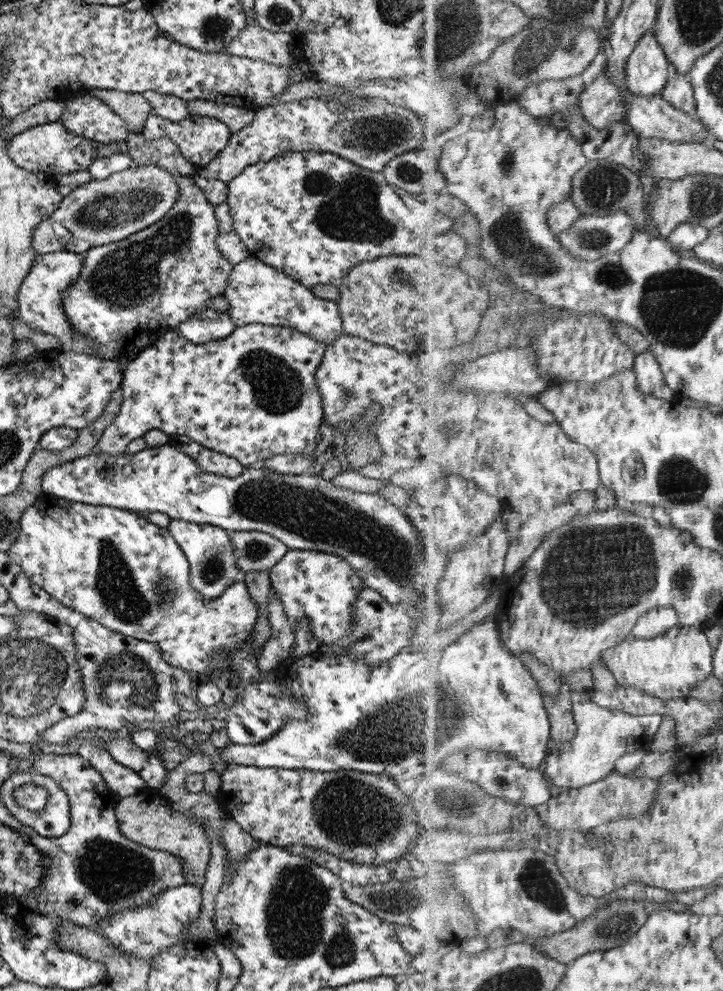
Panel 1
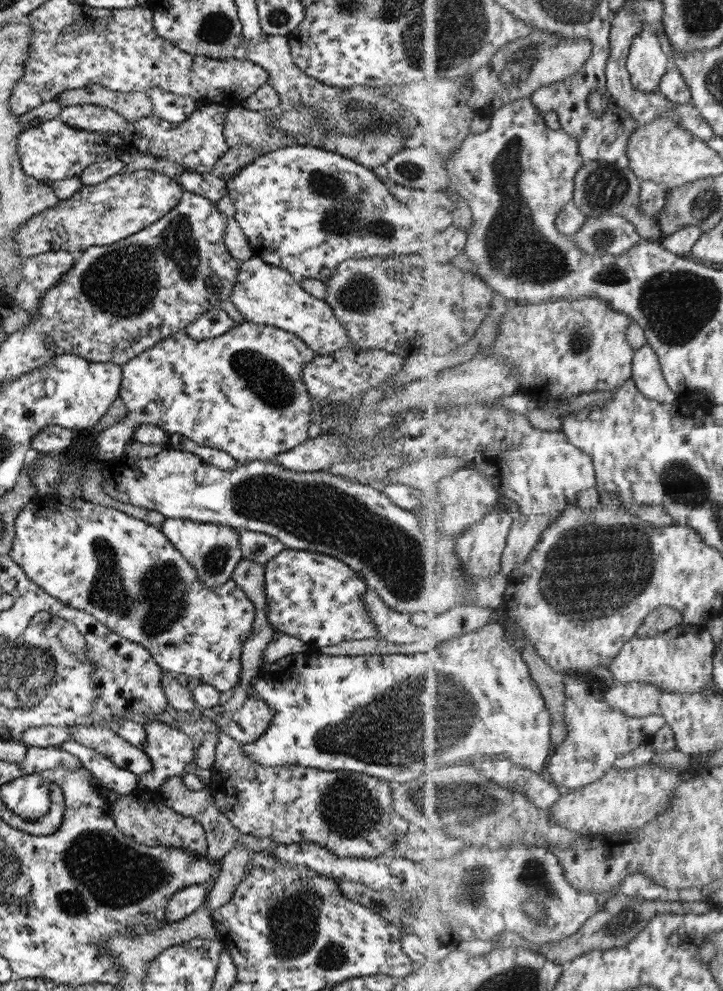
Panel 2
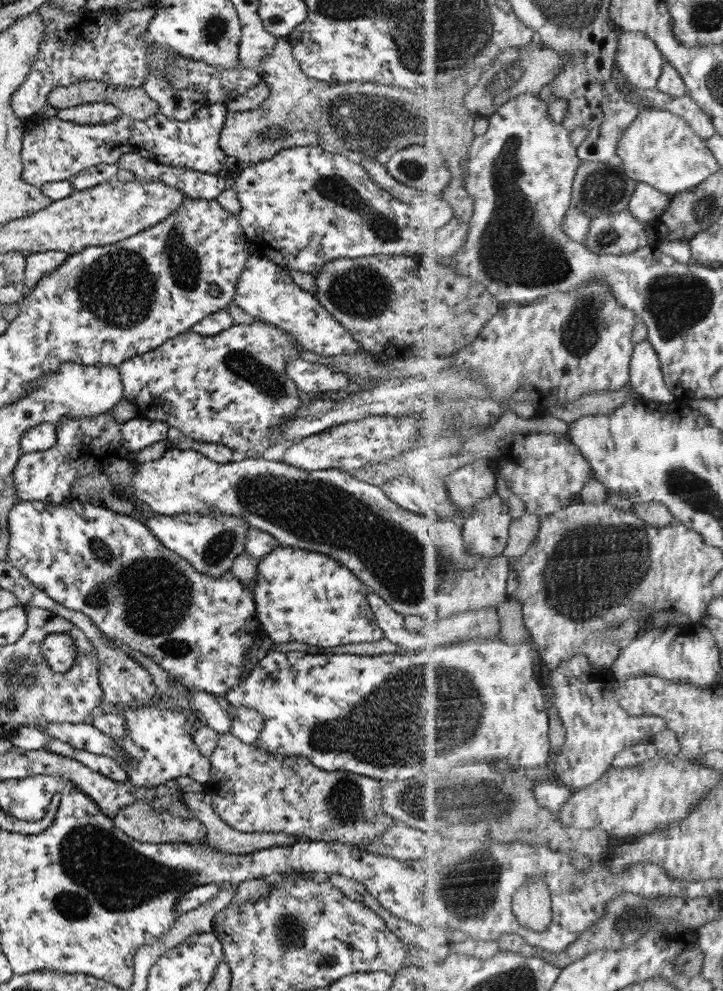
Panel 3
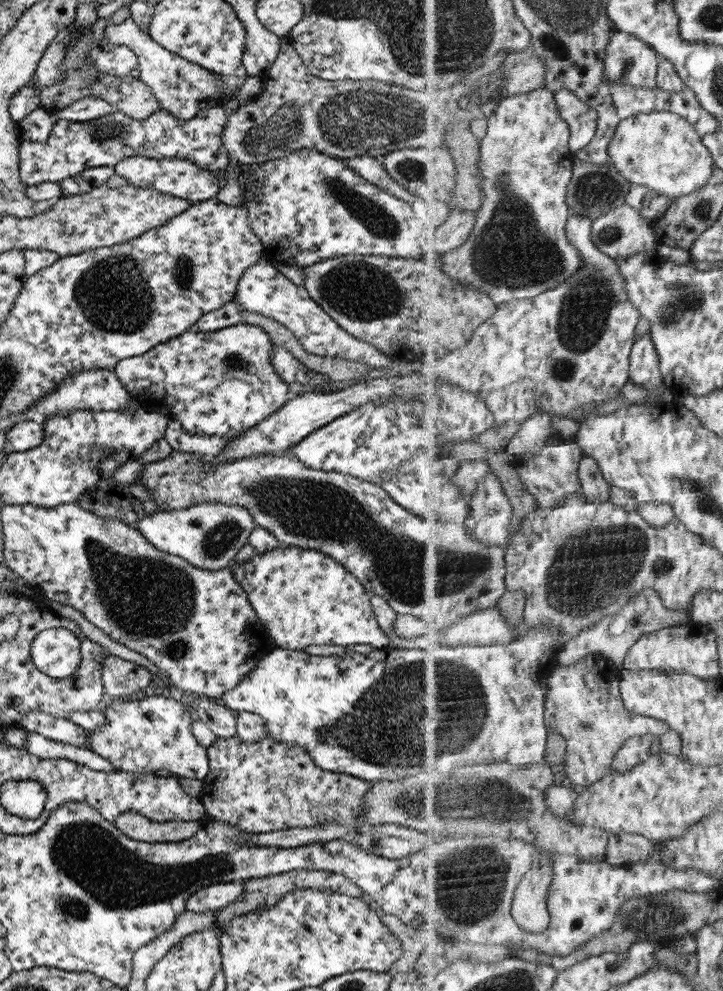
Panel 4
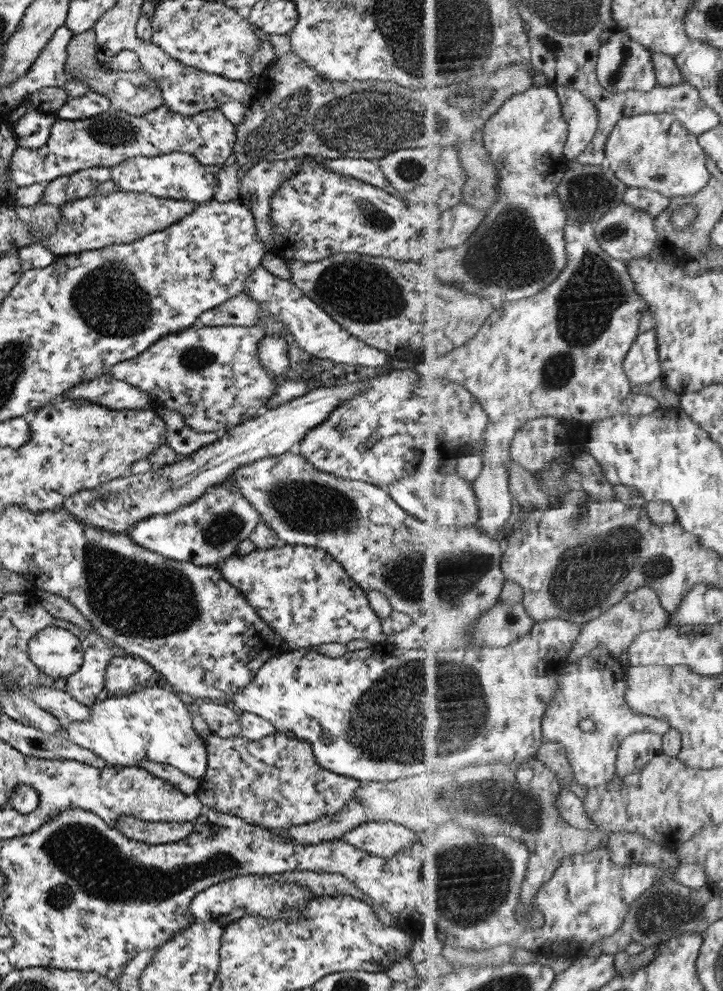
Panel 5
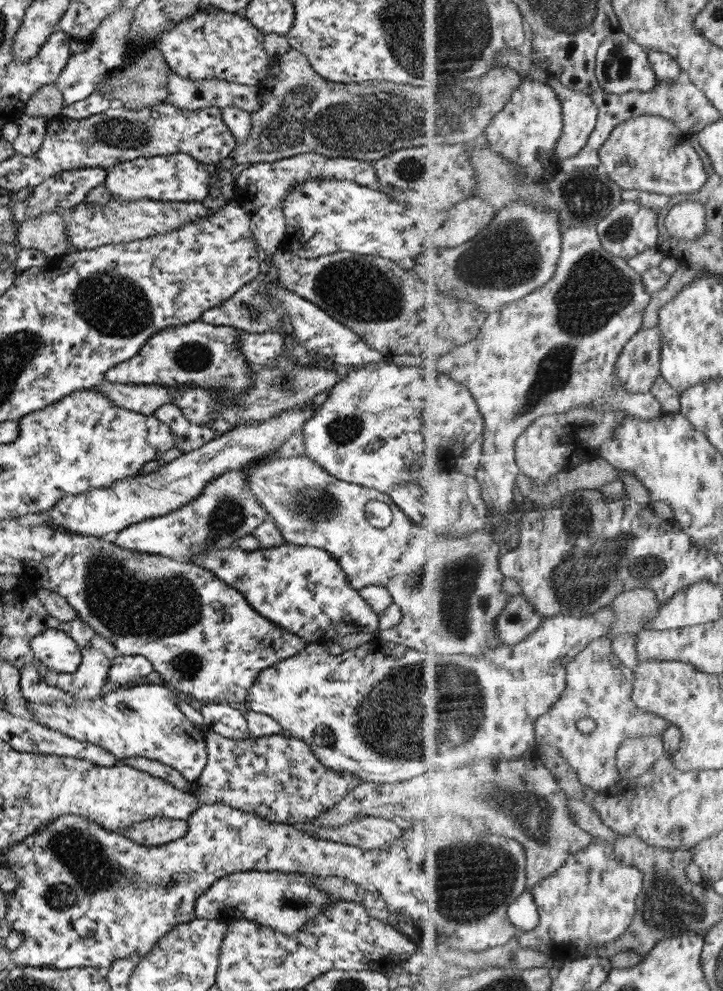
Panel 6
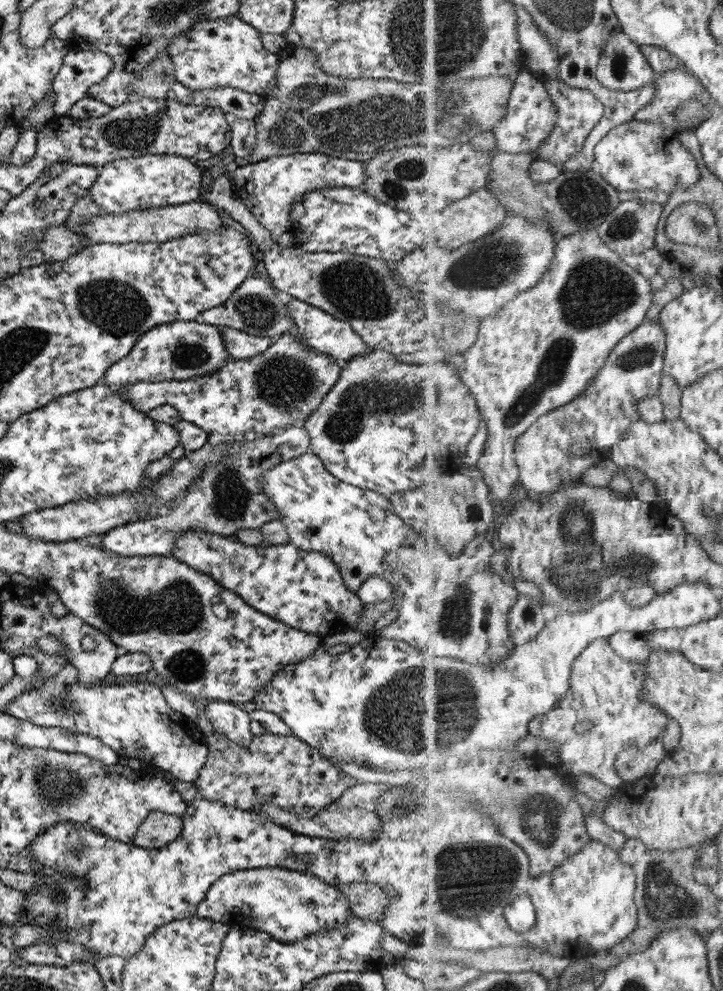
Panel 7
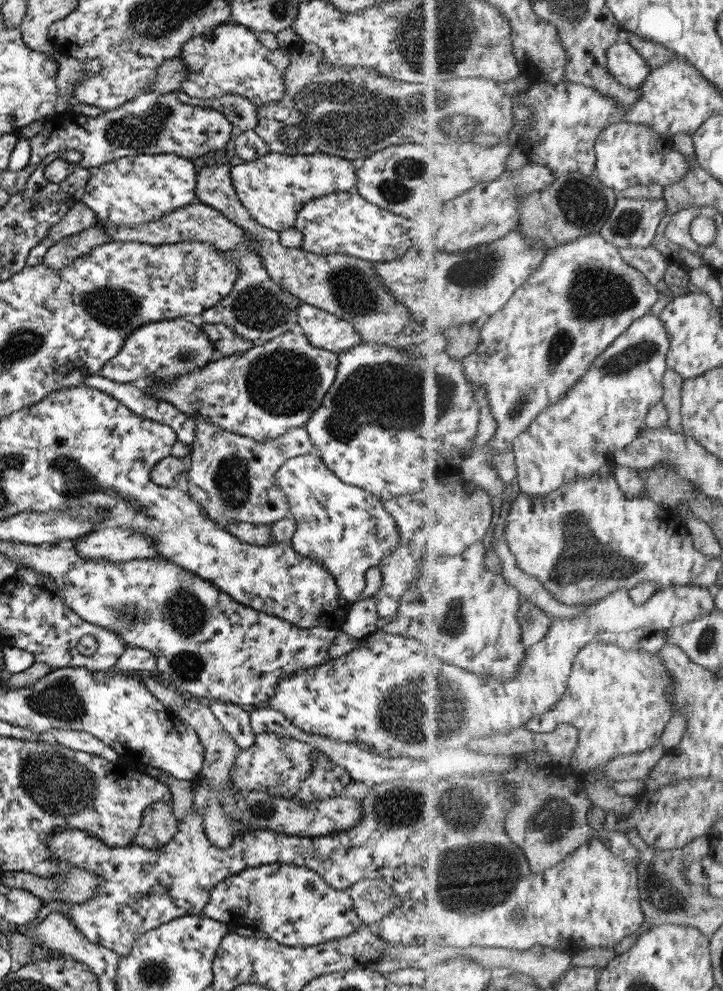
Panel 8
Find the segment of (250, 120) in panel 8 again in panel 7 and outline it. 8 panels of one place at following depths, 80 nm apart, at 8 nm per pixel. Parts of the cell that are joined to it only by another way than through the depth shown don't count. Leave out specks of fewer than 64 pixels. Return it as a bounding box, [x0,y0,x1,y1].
[169,82,263,120]

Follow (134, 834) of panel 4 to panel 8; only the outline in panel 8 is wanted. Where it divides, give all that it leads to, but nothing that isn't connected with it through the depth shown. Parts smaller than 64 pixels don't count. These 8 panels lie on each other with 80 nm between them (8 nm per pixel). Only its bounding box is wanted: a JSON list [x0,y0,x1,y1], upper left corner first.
[132,802,177,849]

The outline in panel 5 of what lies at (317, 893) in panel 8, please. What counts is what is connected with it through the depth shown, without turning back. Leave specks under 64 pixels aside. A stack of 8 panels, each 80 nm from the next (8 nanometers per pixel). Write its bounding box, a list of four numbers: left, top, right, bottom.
[189,875,314,922]

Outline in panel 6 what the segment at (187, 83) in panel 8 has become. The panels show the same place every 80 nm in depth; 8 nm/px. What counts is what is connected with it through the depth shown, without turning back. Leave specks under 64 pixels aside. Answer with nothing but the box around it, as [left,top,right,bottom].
[155,9,272,87]

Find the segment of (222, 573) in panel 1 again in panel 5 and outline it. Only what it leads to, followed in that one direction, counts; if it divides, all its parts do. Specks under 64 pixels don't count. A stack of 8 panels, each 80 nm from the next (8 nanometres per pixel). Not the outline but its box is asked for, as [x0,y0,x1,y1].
[125,479,260,567]

